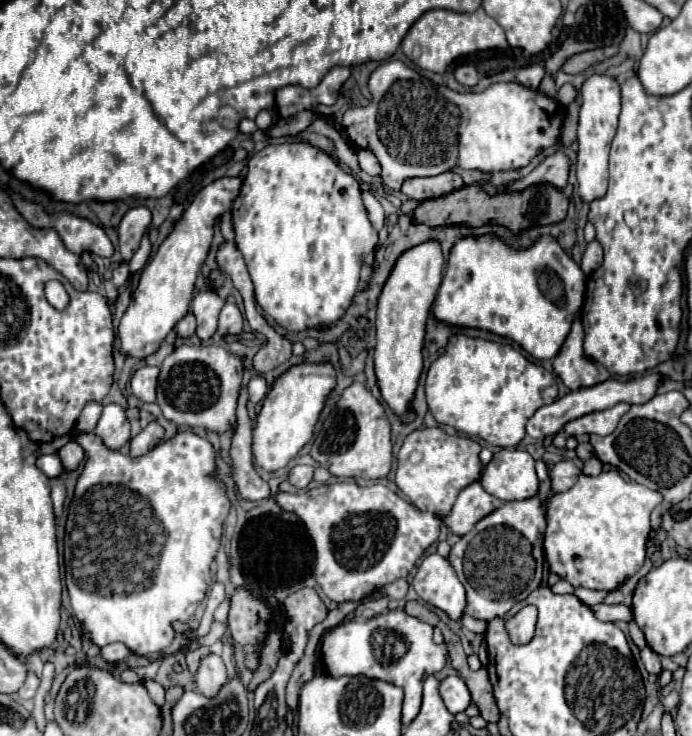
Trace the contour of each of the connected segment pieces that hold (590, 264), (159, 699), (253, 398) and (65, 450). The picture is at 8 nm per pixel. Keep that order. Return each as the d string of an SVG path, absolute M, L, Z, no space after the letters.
M594 240L594 242L588 244L588 248L586 248L584 256L582 256L580 268L582 268L584 274L590 274L590 272L592 272L594 268L598 268L600 264L602 264L602 246Z
M144 678L142 680L142 684L146 686L146 690L148 690L148 694L150 694L150 698L152 698L152 702L156 704L156 706L164 706L164 688L156 682L156 680L152 680L152 678Z
M254 376L248 384L248 394L250 394L250 402L252 404L258 404L268 392L268 384L264 380L264 376Z
M70 440L68 444L64 444L64 446L58 450L58 456L62 458L66 470L74 470L74 468L80 464L80 460L84 458L84 450L80 448L78 442L72 442L72 440Z

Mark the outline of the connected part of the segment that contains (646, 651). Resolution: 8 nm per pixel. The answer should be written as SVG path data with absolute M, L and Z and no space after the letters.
M646 646L646 648L642 648L640 658L642 658L642 662L644 662L644 666L646 666L646 670L648 670L650 674L656 674L656 676L658 676L658 674L662 672L660 656L656 656L656 652L652 652L648 646Z

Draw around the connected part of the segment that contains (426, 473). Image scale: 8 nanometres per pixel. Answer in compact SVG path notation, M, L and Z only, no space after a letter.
M422 428L412 432L400 452L398 452L398 470L396 470L396 486L408 496L408 500L420 508L444 518L458 496L460 490L480 480L482 464L480 464L480 444L462 438L450 436L440 428Z

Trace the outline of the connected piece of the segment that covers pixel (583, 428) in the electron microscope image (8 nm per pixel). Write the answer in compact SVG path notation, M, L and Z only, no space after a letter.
M616 404L612 408L606 408L602 412L592 412L592 414L586 414L582 418L576 418L572 422L568 422L562 432L558 432L552 440L554 446L562 446L570 436L582 436L582 434L598 434L598 436L606 436L606 434L612 434L620 416L624 416L628 412L628 404Z

